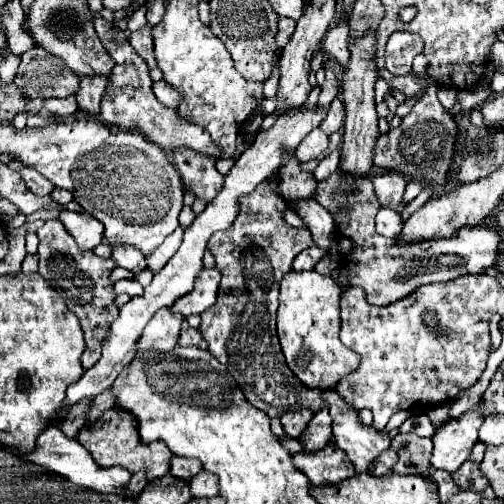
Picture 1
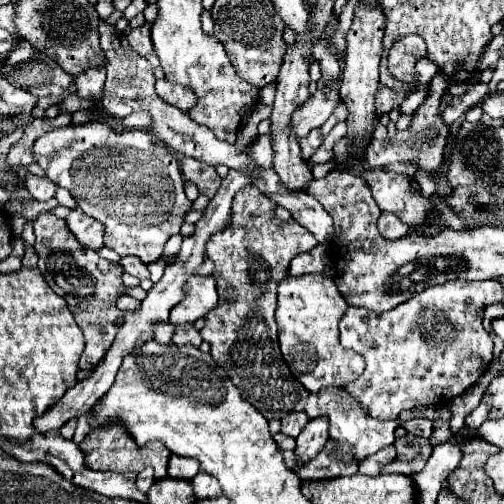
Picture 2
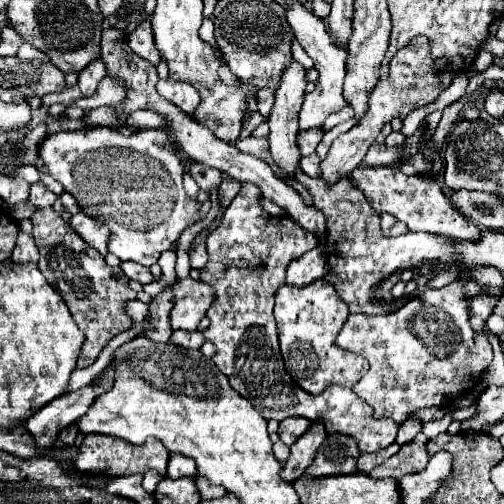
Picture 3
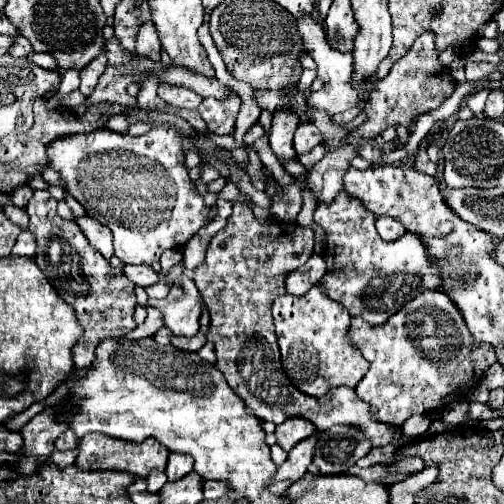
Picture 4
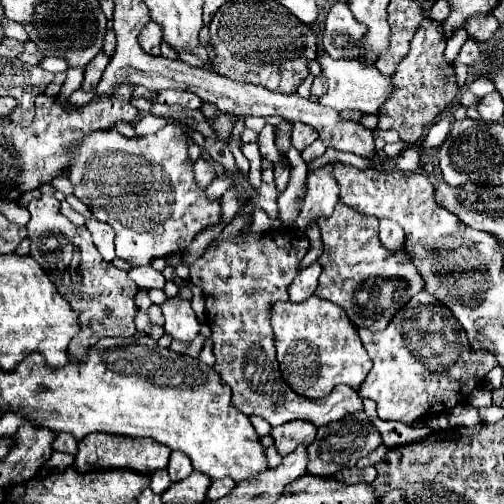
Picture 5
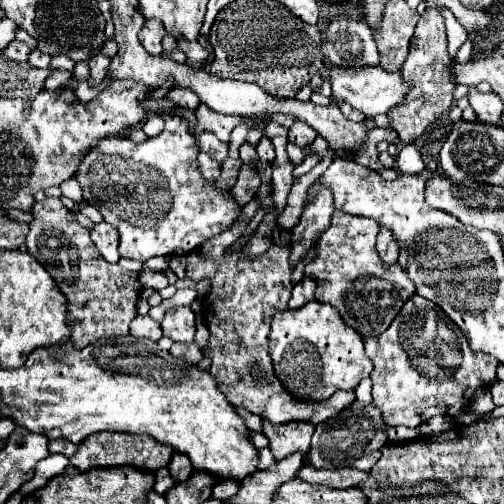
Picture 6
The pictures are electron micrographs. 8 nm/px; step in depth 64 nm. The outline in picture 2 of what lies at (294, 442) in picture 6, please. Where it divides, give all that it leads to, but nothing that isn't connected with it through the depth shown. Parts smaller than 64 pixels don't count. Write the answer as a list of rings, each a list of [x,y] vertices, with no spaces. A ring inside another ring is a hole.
[[[294,412],[282,418],[282,434],[296,438],[300,434],[300,430],[310,422],[310,418],[304,412]]]

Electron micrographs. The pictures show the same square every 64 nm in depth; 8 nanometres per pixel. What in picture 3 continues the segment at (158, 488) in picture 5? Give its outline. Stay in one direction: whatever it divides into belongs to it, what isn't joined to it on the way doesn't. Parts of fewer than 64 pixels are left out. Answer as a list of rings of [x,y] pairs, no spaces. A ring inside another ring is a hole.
[[[148,470],[146,474],[144,474],[144,482],[142,482],[142,486],[144,486],[144,490],[146,492],[156,492],[156,484],[162,480],[164,476],[160,476],[158,472],[152,472],[152,470]]]

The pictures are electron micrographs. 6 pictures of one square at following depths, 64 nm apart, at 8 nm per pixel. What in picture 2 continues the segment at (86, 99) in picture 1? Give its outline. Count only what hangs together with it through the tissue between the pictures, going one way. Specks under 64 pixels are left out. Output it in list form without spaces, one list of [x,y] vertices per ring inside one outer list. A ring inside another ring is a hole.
[[[90,68],[88,72],[82,72],[80,76],[74,78],[78,86],[78,96],[98,100],[104,90],[104,80],[106,80],[106,68]]]

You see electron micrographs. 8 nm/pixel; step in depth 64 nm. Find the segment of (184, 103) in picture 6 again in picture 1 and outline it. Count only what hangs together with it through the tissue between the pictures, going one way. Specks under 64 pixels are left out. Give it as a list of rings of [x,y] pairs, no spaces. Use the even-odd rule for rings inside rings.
[[[166,80],[154,82],[154,94],[168,108],[178,108],[180,106],[180,92],[176,92],[176,88],[172,88],[172,84],[168,84]]]

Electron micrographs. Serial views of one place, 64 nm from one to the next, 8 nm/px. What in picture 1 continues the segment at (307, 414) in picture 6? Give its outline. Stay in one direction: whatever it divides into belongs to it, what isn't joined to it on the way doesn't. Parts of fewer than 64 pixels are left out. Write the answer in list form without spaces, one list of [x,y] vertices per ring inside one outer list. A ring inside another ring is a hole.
[[[260,184],[256,192],[240,196],[240,212],[232,228],[216,232],[216,236],[208,240],[208,250],[216,258],[216,268],[220,268],[222,280],[218,286],[218,302],[200,314],[200,332],[208,342],[212,356],[228,368],[252,406],[264,410],[270,418],[282,416],[284,412],[296,412],[300,408],[310,408],[312,412],[328,408],[332,416],[332,438],[354,462],[356,472],[370,472],[378,454],[390,448],[392,438],[388,432],[364,426],[358,418],[358,410],[344,402],[336,390],[310,390],[300,384],[280,350],[276,336],[278,286],[282,276],[292,270],[294,258],[302,250],[314,246],[308,230],[288,226],[282,220],[284,208],[286,204],[270,192],[268,184]]]

